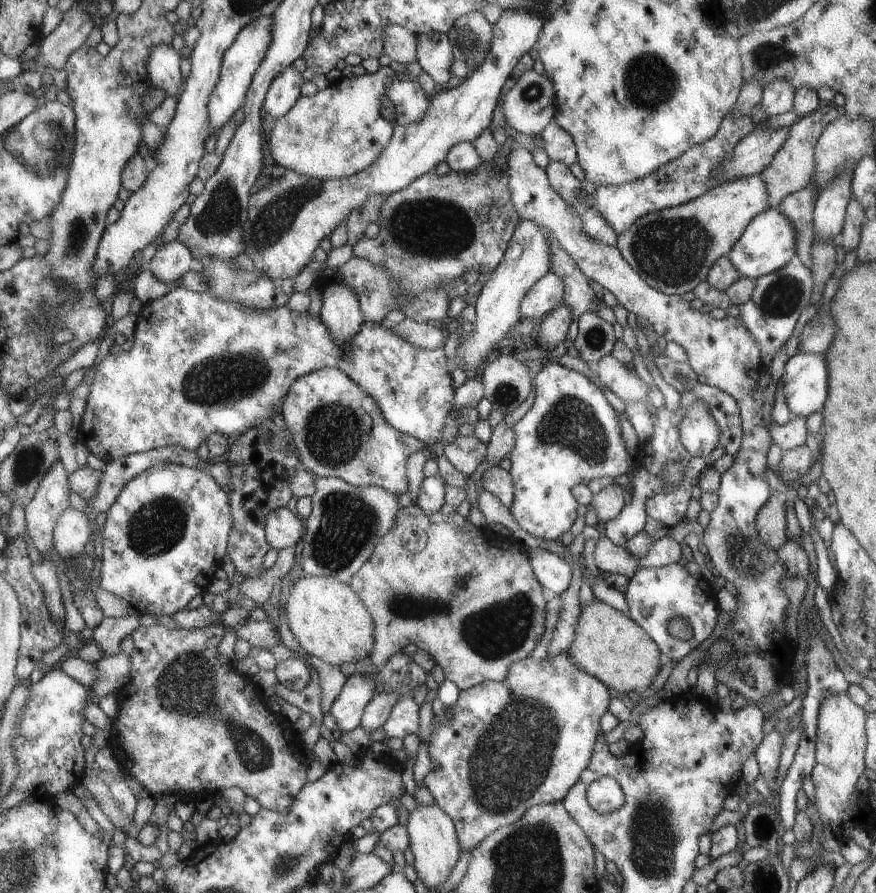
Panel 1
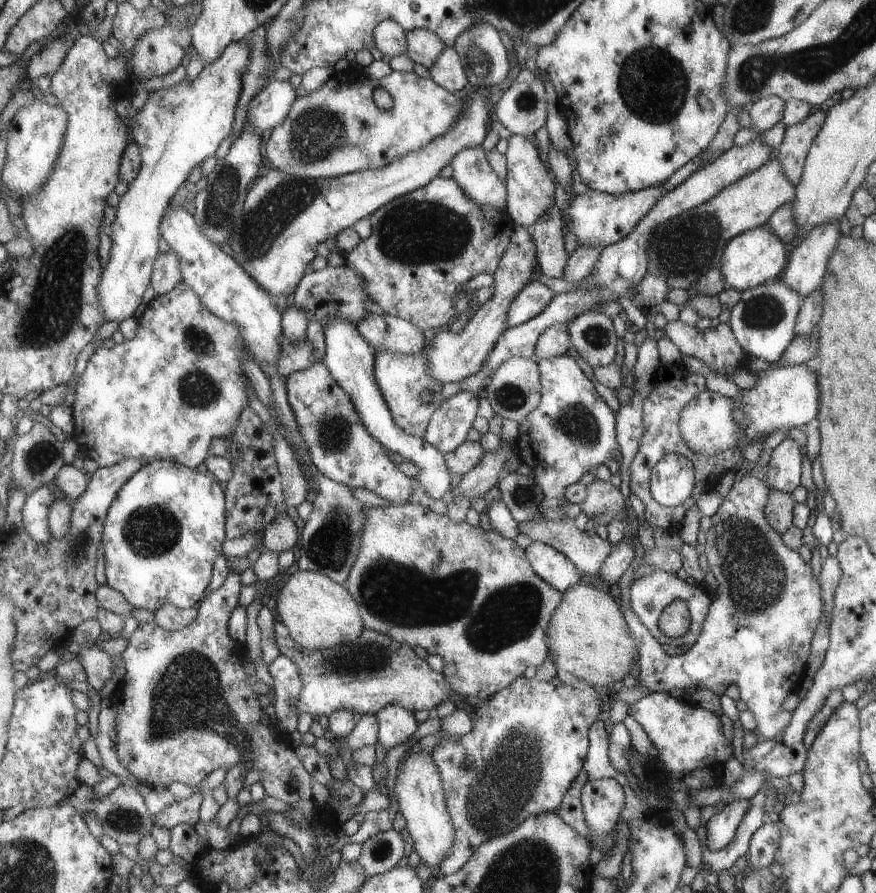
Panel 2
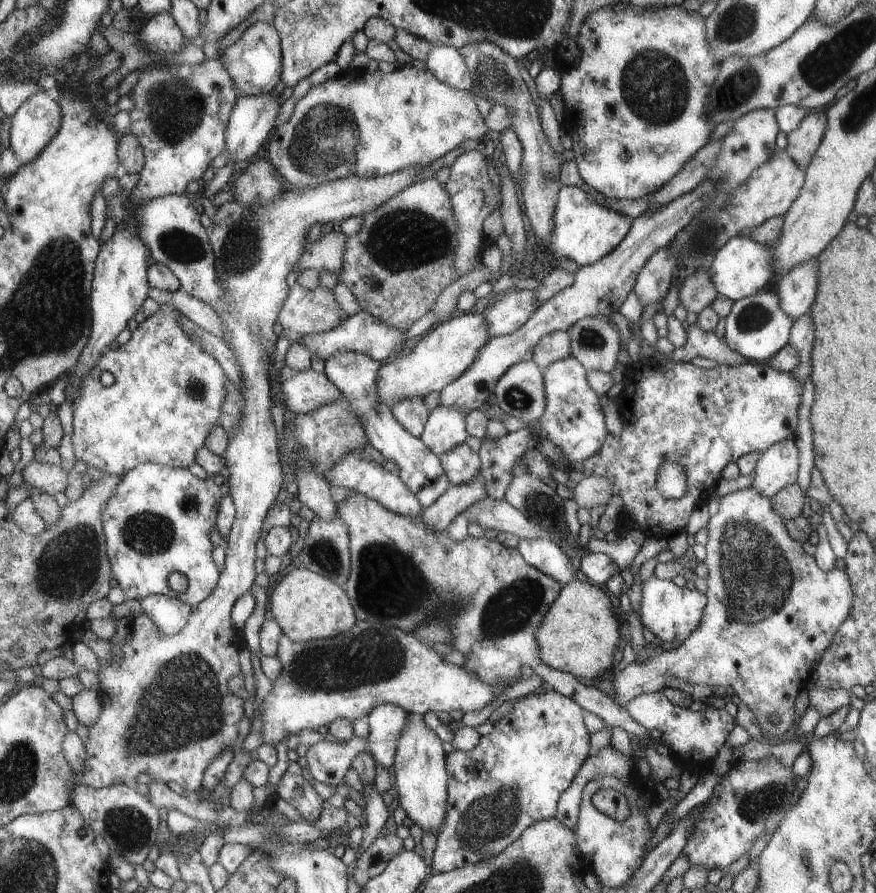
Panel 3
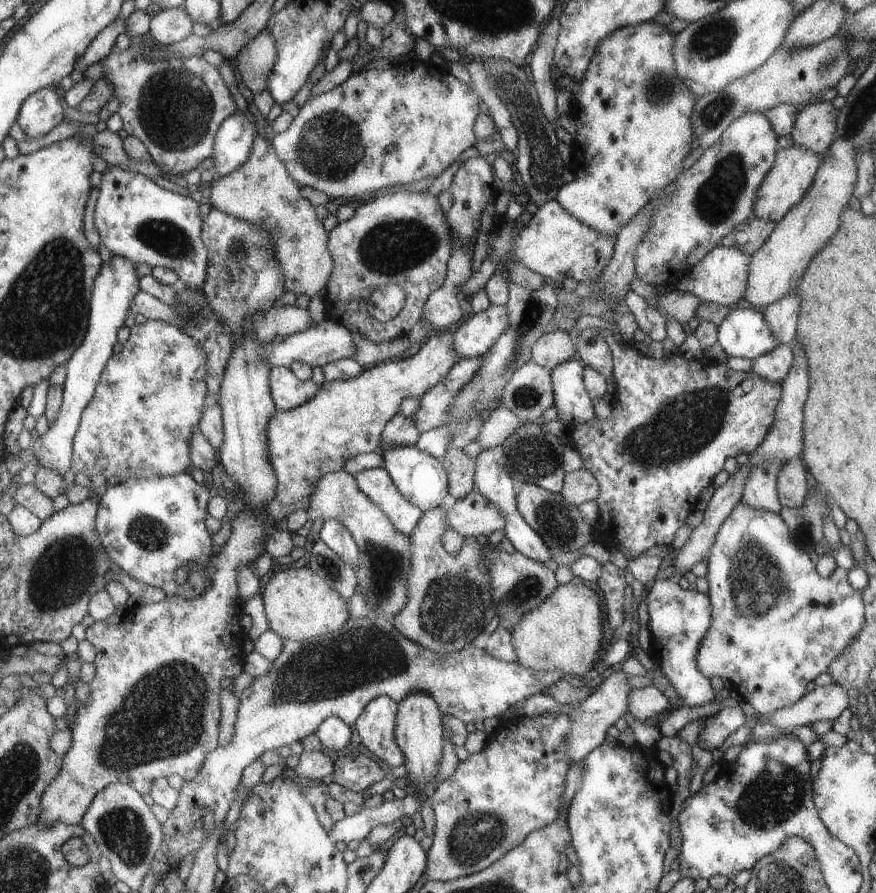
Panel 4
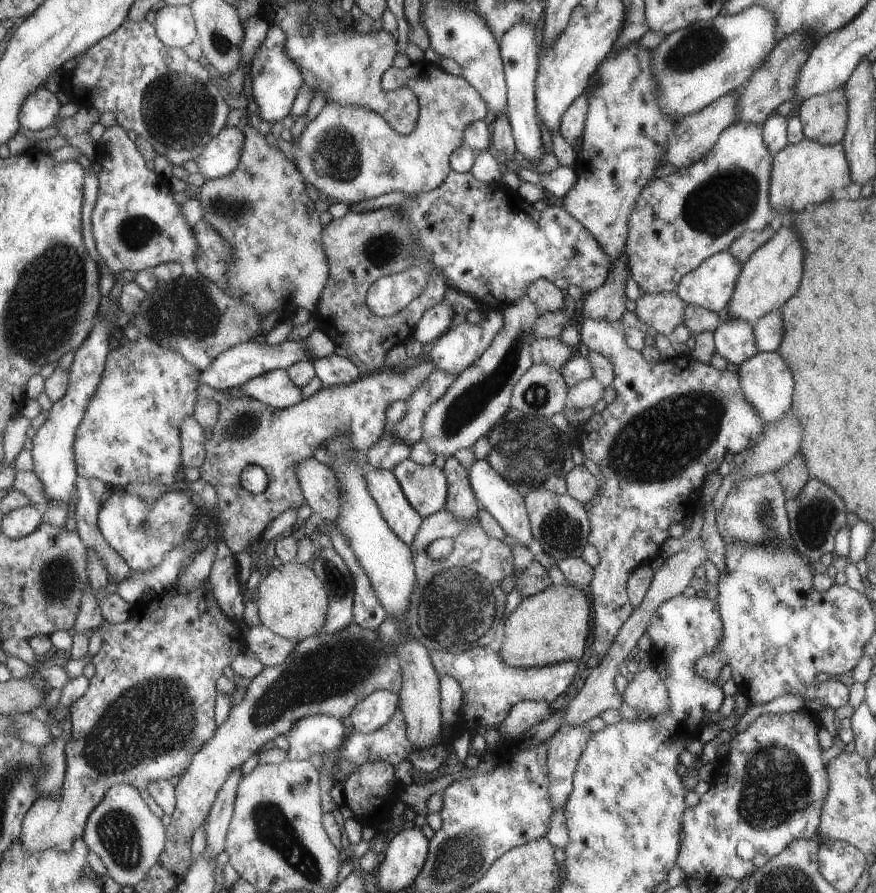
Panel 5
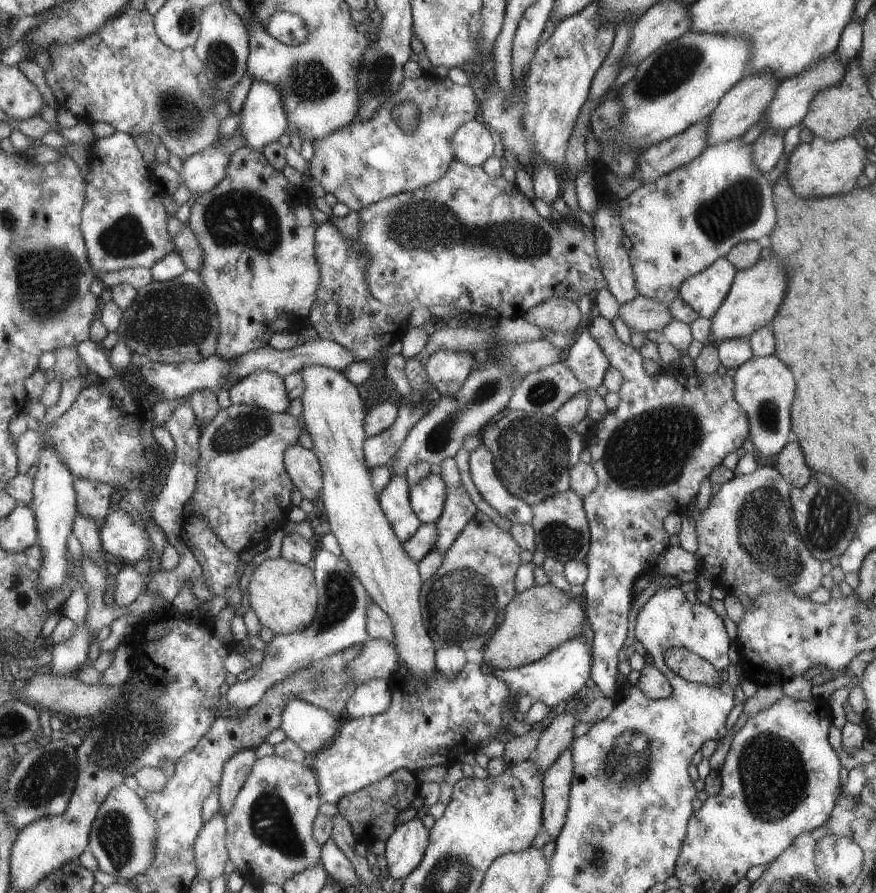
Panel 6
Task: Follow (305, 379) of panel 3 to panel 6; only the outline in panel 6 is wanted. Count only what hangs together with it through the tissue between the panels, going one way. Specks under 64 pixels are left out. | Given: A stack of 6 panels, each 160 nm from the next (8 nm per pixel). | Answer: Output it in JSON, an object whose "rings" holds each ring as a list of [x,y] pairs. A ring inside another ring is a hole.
{"rings":[[[257,371],[240,381],[229,390],[231,404],[248,404],[282,413],[289,408],[291,399],[287,392],[286,379],[271,371]]]}

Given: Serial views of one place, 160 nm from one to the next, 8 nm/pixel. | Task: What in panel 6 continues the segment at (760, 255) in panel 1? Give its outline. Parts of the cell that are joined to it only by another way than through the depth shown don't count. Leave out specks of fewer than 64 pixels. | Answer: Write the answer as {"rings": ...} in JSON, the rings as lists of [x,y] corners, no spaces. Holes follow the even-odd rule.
{"rings":[[[720,257],[703,271],[685,279],[681,283],[680,297],[699,317],[709,319],[716,314],[725,295],[731,290],[736,271],[736,267],[725,257]]]}

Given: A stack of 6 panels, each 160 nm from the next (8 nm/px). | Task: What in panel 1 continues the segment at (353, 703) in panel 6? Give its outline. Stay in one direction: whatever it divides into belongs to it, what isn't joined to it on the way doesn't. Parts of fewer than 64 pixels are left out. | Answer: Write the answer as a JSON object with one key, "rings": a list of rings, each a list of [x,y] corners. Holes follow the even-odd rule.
{"rings":[[[411,695],[399,701],[383,726],[386,736],[405,738],[419,732],[419,704]]]}

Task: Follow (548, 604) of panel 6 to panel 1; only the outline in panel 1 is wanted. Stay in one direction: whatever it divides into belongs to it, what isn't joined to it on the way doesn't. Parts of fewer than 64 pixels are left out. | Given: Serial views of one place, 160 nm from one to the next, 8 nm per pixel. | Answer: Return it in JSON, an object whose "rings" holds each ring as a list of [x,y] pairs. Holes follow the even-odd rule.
{"rings":[[[595,598],[580,610],[573,642],[567,648],[568,655],[581,670],[624,694],[647,690],[659,670],[659,651],[656,641],[627,613]]]}

